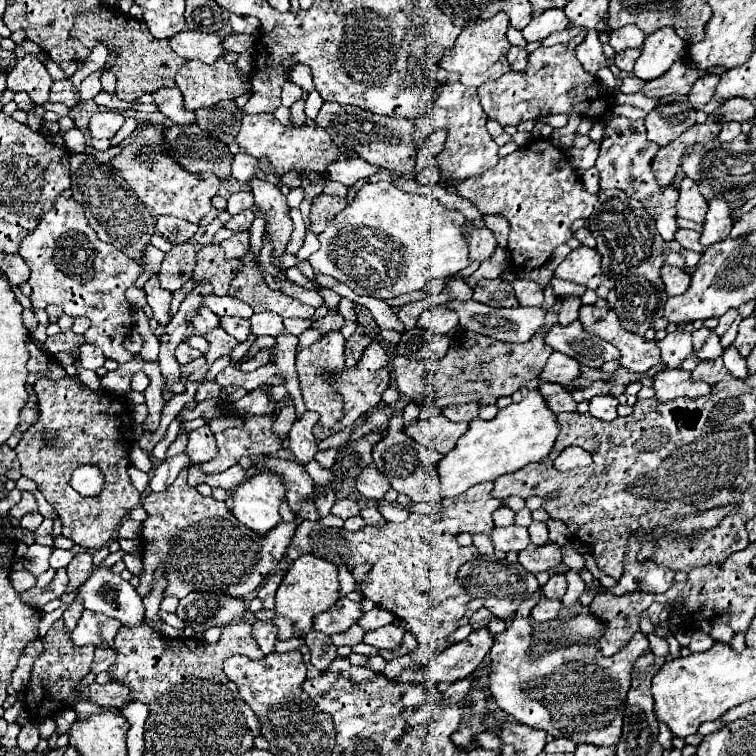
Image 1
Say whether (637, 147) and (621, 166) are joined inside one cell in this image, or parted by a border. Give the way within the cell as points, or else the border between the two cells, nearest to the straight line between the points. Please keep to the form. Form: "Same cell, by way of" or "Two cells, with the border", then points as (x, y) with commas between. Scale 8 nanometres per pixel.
Same cell, by way of (621, 164)

